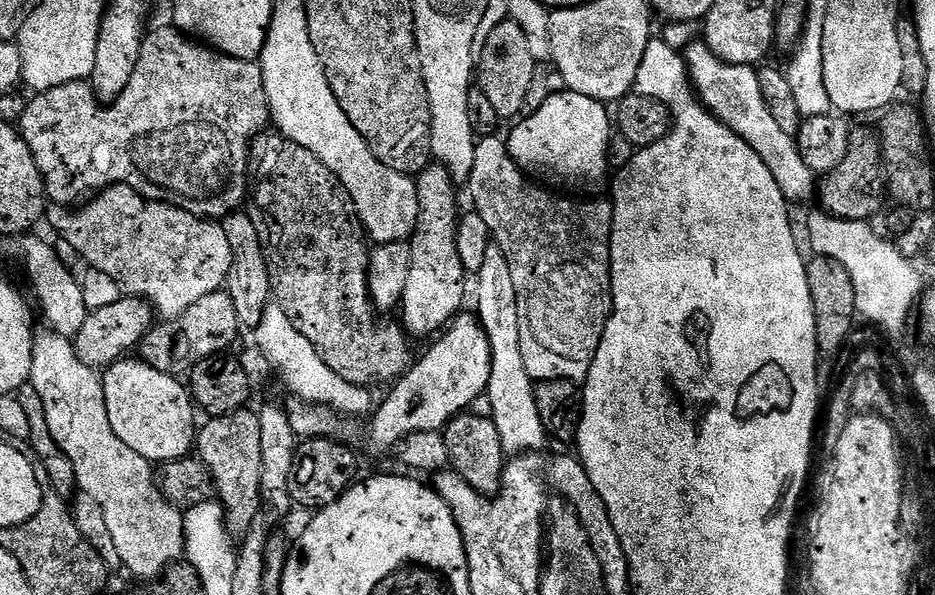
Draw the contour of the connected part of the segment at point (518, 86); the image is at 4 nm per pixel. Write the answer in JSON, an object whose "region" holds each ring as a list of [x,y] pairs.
{"region":[[[506,19],[487,35],[486,44],[478,59],[478,86],[493,104],[501,121],[508,122],[511,116],[519,117],[522,102],[526,102],[526,90],[530,90],[530,82],[537,67],[538,63],[531,56],[529,43],[526,42],[526,34],[518,22]]]}

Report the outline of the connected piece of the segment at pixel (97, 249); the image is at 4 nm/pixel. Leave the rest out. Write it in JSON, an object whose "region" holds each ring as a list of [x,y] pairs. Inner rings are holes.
{"region":[[[125,184],[108,185],[75,210],[49,207],[46,224],[75,250],[81,261],[85,260],[87,267],[108,274],[123,295],[147,300],[155,315],[164,320],[178,318],[198,298],[219,292],[228,283],[232,251],[223,223],[195,216],[161,200],[148,200]]]}

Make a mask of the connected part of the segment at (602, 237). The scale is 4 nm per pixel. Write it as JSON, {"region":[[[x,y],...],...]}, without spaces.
{"region":[[[499,135],[483,137],[477,143],[474,150],[474,168],[470,170],[470,178],[466,185],[466,191],[472,195],[474,211],[486,222],[488,233],[494,243],[500,247],[506,262],[510,266],[510,278],[514,281],[514,294],[518,298],[518,330],[520,331],[520,345],[522,346],[522,366],[526,366],[526,374],[534,382],[542,380],[571,380],[583,382],[590,374],[590,366],[596,357],[596,351],[600,345],[600,339],[604,333],[604,327],[612,316],[612,213],[611,199],[592,200],[596,198],[576,198],[580,200],[567,200],[564,196],[555,196],[555,191],[533,182],[512,161],[508,152],[507,143]]]}

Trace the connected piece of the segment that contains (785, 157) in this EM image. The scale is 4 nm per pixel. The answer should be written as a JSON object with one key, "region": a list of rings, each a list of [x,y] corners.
{"region":[[[702,38],[692,40],[682,51],[682,55],[688,68],[689,79],[700,102],[708,111],[714,114],[716,120],[723,122],[728,129],[742,138],[762,158],[762,162],[766,163],[770,174],[774,176],[774,182],[782,190],[784,199],[790,204],[795,204],[795,202],[802,202],[808,199],[811,195],[813,197],[816,192],[815,173],[812,173],[809,166],[803,161],[801,152],[796,145],[795,137],[781,130],[779,125],[775,124],[775,119],[771,117],[770,110],[766,108],[766,102],[763,101],[762,92],[759,89],[757,69],[751,65],[730,64],[718,59]]]}

